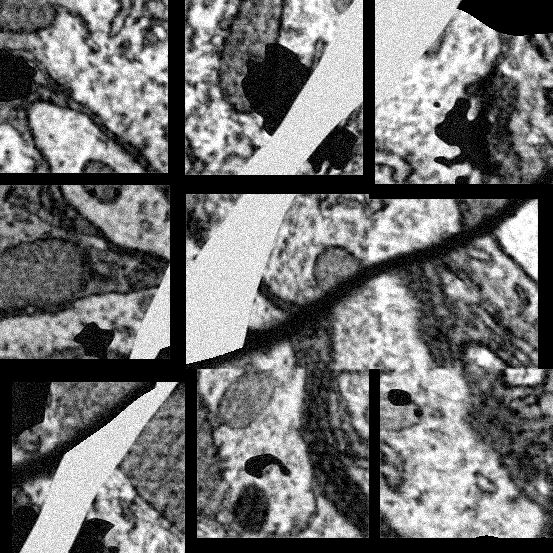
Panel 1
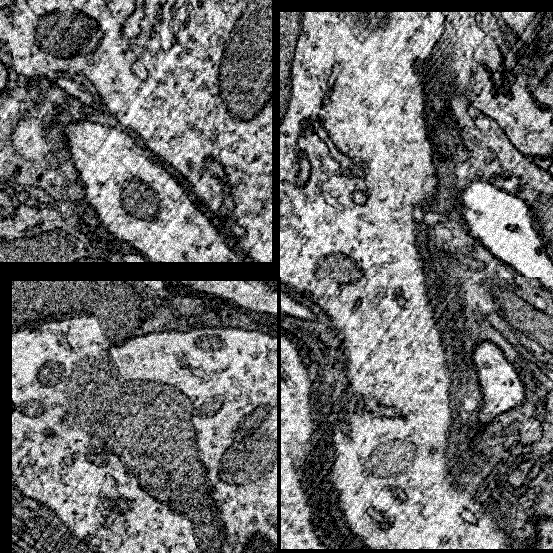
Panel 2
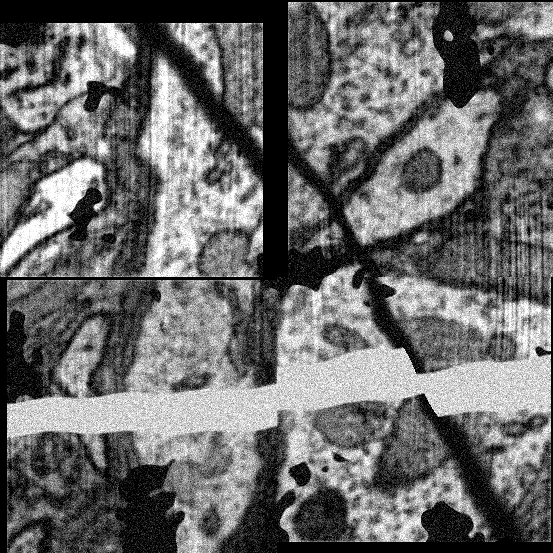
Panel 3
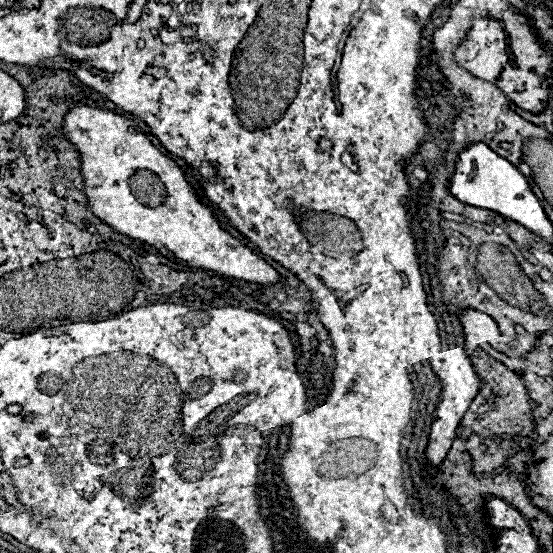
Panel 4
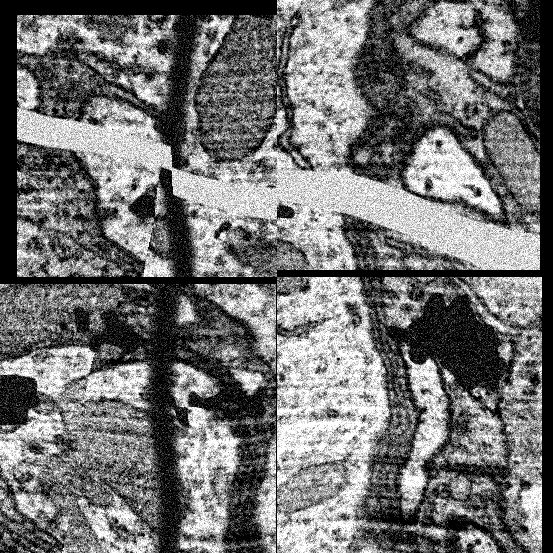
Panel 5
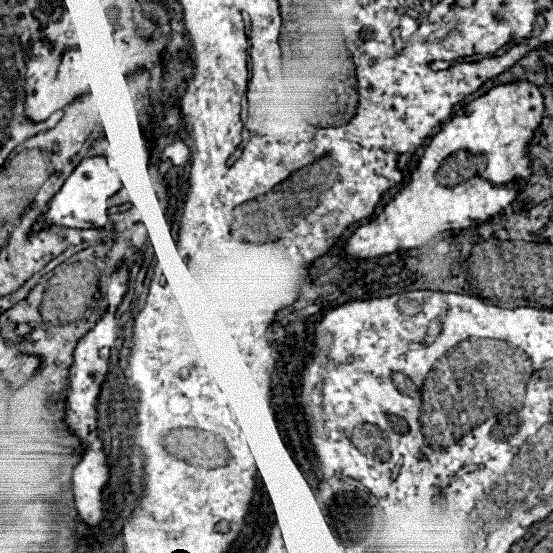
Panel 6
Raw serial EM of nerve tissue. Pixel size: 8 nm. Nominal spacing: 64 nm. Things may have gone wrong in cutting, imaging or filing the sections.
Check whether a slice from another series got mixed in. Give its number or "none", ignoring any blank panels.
none

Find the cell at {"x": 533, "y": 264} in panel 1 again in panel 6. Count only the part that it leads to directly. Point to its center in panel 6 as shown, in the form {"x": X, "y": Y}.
{"x": 95, "y": 196}

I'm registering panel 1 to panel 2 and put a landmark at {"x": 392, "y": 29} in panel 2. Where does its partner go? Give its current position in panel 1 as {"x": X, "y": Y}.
{"x": 444, "y": 46}

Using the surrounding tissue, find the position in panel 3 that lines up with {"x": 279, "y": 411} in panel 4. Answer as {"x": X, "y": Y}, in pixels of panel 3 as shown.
{"x": 308, "y": 357}

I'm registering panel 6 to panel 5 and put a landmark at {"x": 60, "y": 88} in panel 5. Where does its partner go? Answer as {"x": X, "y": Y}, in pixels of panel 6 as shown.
{"x": 551, "y": 81}

